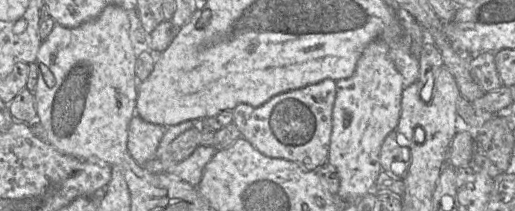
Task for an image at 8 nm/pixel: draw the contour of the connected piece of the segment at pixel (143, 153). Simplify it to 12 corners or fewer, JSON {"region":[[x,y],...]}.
{"region":[[137,114],[127,149],[139,165],[155,157],[166,128]]}

